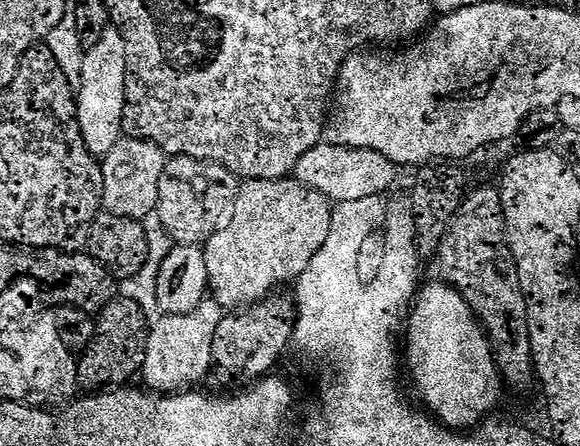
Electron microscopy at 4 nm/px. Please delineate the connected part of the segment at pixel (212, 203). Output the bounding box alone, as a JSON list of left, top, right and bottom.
[158,156,240,247]

